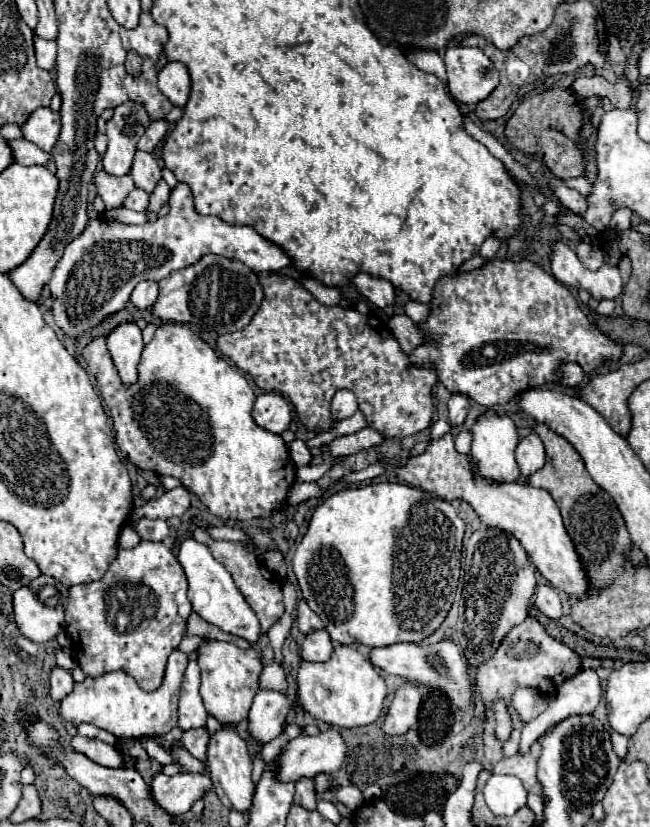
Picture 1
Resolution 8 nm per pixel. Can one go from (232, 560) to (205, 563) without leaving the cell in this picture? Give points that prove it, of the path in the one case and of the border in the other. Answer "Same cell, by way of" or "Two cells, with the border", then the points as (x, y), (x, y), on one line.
Two cells, with the border (192, 536), (195, 540), (209, 546), (209, 550), (211, 550), (215, 560), (223, 564), (231, 573), (237, 588), (245, 597), (251, 610), (254, 611)

